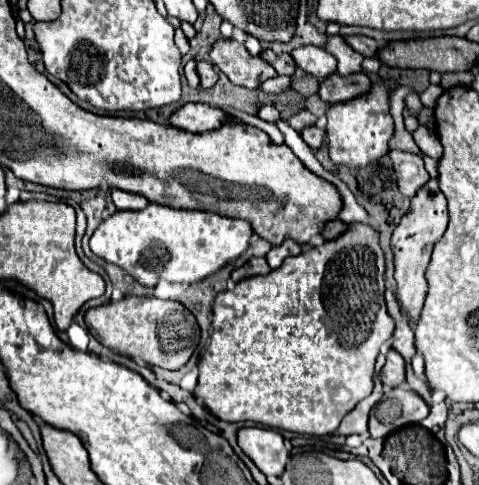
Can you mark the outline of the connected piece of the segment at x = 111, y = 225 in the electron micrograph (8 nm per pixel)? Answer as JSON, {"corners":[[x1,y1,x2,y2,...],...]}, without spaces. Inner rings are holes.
{"corners":[[152,202,144,210,118,210,108,216,94,230,90,250,106,262,118,264,146,286,156,286,160,278,192,284,242,256,252,234,252,226,238,218,204,210,172,210,172,206]]}

